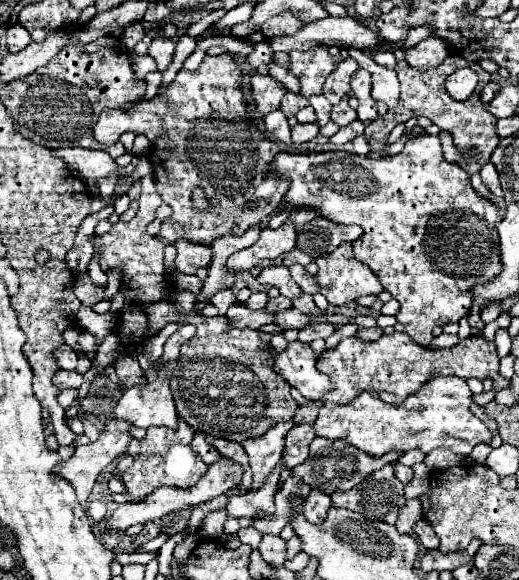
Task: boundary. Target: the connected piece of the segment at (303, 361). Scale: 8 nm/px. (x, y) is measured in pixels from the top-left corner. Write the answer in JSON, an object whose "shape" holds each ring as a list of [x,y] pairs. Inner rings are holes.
{"shape":[[[297,340],[297,342],[291,342],[287,352],[283,354],[277,354],[273,350],[273,356],[275,356],[275,372],[283,376],[283,380],[289,382],[293,388],[297,388],[303,398],[311,402],[323,402],[325,394],[335,388],[329,376],[321,374],[315,368],[317,356],[309,348],[309,344],[303,344]]]}

